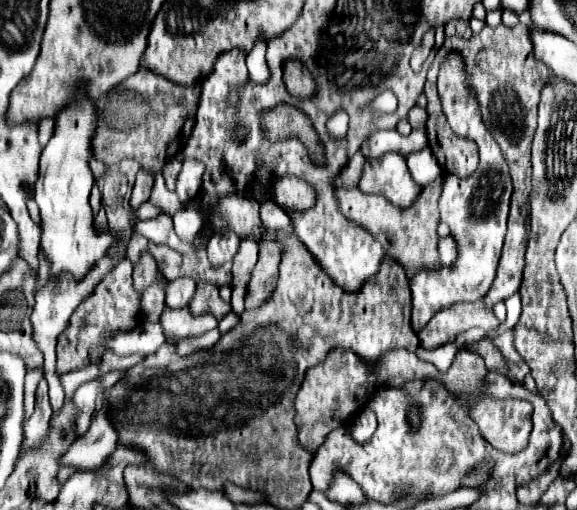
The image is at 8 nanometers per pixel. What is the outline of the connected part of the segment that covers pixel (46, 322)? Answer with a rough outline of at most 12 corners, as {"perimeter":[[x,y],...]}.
{"perimeter":[[106,250],[84,282],[60,278],[36,292],[30,320],[46,358],[52,416],[64,404],[56,338],[76,306],[118,262]]}

